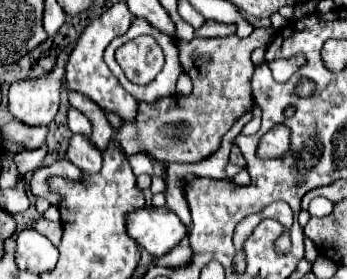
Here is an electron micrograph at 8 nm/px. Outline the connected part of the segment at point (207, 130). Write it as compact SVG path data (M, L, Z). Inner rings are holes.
M255 28L249 38L209 38L209 40L177 40L179 62L183 72L191 78L193 92L191 96L169 96L153 104L141 102L137 120L123 122L121 130L115 134L119 146L131 156L137 152L151 154L161 162L179 162L191 164L209 158L219 148L223 134L231 124L251 108L251 74L253 62L251 52L263 48L273 38L273 28ZM191 48L191 54L189 52Z

